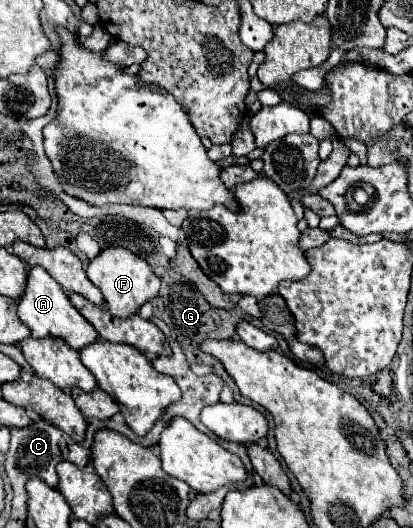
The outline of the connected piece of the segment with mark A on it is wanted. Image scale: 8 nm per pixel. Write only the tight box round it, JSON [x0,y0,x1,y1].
[19,266,97,350]

